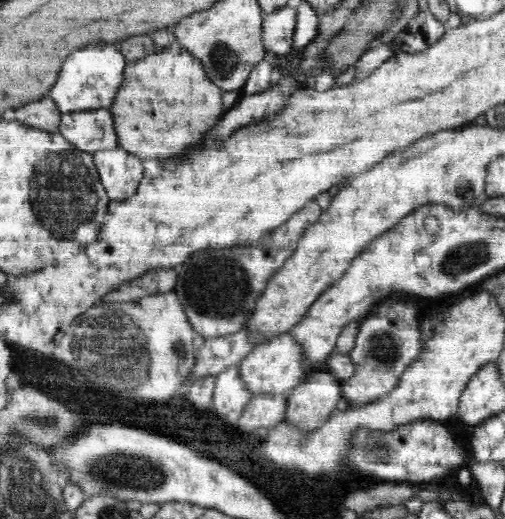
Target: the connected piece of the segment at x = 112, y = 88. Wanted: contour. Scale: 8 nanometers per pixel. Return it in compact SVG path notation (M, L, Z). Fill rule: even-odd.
M91 45L71 53L59 73L51 97L62 114L71 112L108 109L123 83L125 59L113 45Z

